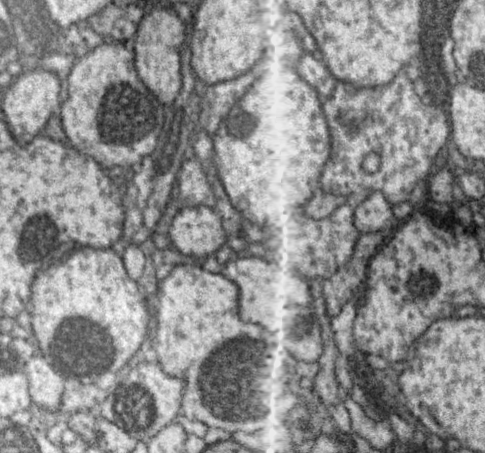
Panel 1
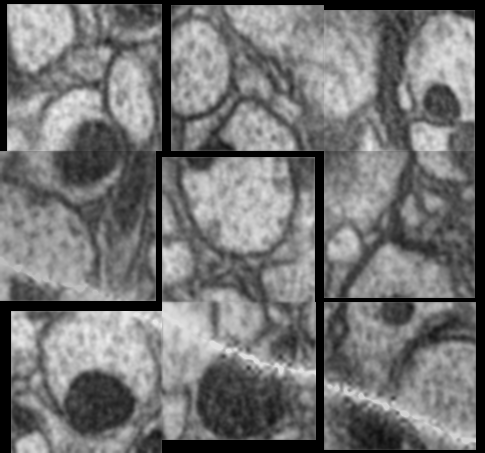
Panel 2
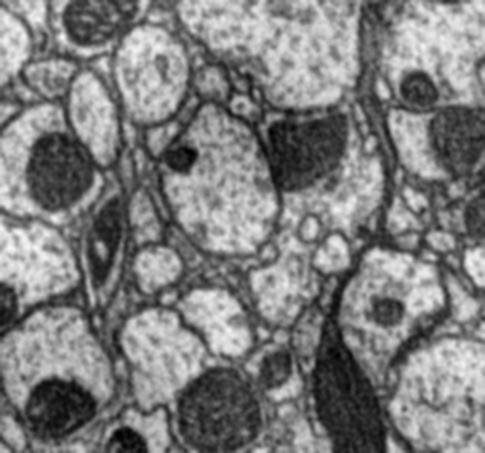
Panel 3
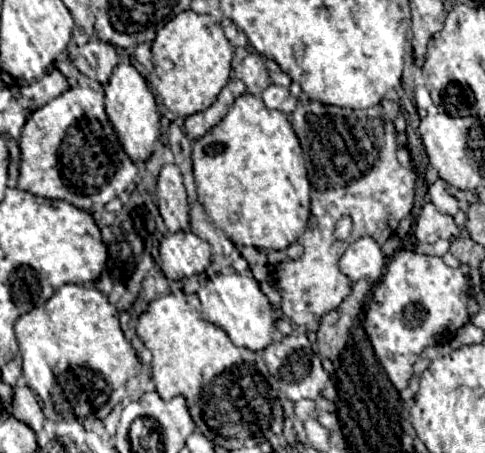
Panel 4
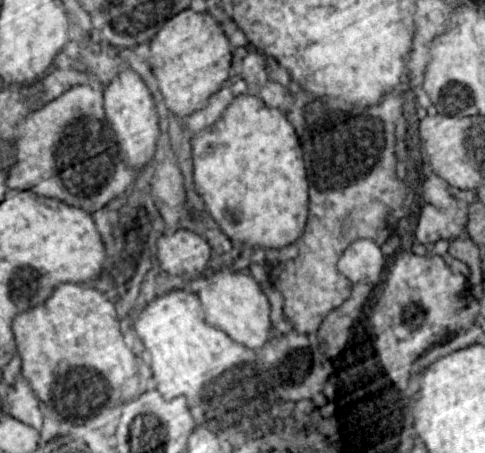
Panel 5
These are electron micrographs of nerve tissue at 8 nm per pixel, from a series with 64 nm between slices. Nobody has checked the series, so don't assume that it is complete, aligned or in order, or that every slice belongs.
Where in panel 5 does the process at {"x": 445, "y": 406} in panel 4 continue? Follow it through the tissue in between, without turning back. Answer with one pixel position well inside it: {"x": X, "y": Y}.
{"x": 481, "y": 406}

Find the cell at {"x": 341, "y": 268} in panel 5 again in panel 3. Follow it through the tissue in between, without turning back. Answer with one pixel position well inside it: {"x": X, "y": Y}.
{"x": 333, "y": 257}

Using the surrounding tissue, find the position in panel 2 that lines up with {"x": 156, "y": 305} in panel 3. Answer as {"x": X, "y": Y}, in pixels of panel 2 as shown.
{"x": 166, "y": 298}

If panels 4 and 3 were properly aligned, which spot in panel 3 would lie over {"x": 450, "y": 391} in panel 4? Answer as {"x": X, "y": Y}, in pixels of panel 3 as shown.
{"x": 429, "y": 384}

